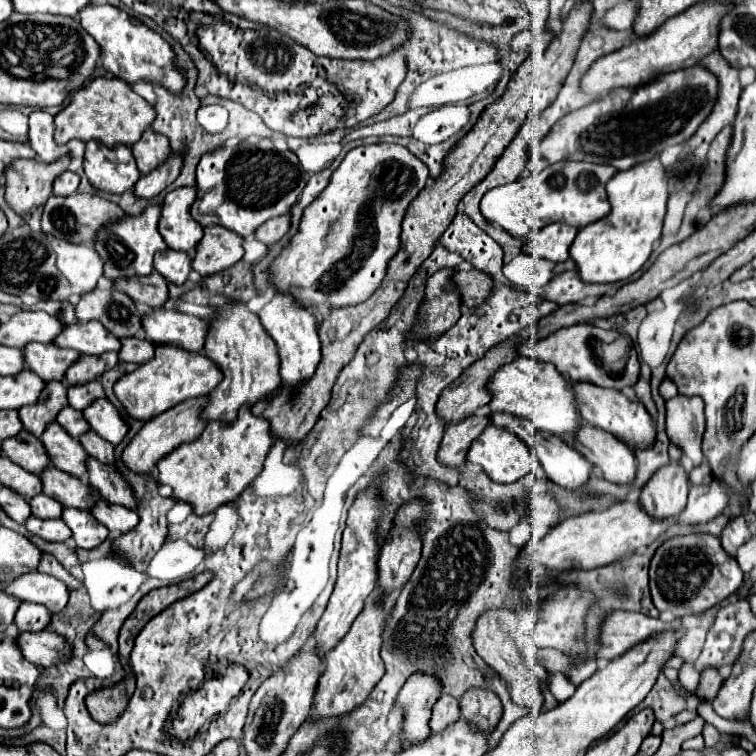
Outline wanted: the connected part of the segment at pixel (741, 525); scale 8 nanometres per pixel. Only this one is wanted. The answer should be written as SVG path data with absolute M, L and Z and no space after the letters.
M738 516L738 518L734 518L734 520L722 530L720 542L722 542L722 548L724 548L730 556L736 556L738 548L740 548L742 544L746 544L750 538L752 538L752 534L750 534L744 518Z

